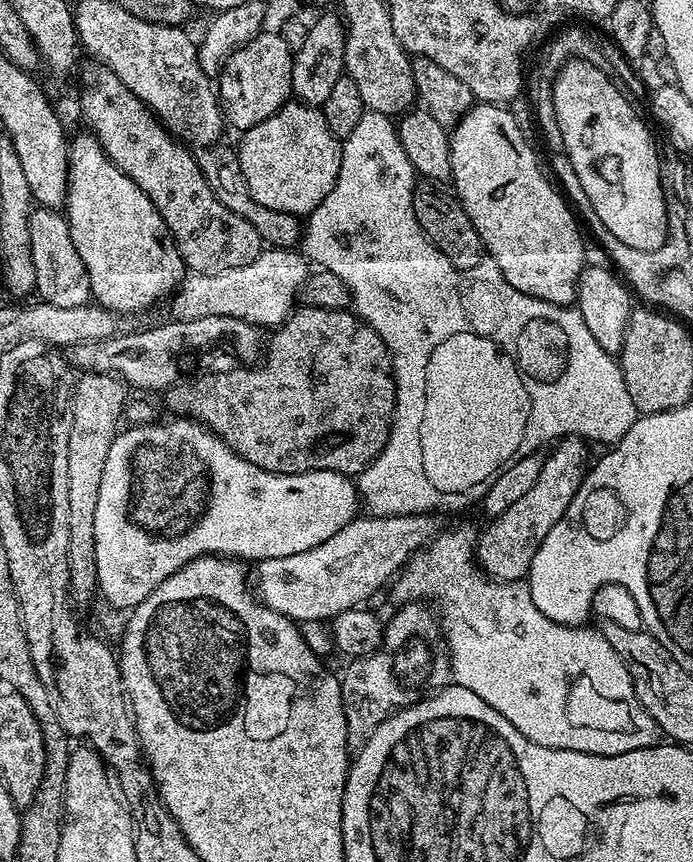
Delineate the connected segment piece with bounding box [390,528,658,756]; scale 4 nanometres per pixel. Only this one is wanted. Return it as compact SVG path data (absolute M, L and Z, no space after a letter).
M452 528L449 532L443 532L441 531L435 537L434 543L431 545L432 552L428 552L429 550L413 552L411 558L391 581L390 589L392 588L392 596L396 599L397 605L436 600L434 611L440 621L440 631L444 637L447 651L450 653L450 670L452 675L454 674L455 683L461 684L466 690L474 690L474 694L478 694L478 698L482 698L482 702L494 706L494 710L498 710L498 714L502 714L502 718L506 718L517 730L526 734L526 738L530 738L530 742L538 742L538 746L557 748L558 750L578 750L599 756L613 756L630 750L642 750L657 743L658 729L654 718L650 718L650 714L638 702L638 694L632 685L632 676L628 673L628 665L616 653L614 646L610 646L610 642L606 642L603 631L596 629L595 632L594 629L588 628L589 626L573 626L554 622L546 614L542 614L542 610L538 610L538 606L534 606L532 589L527 583L518 580L493 580L480 567L476 559L477 529Z

